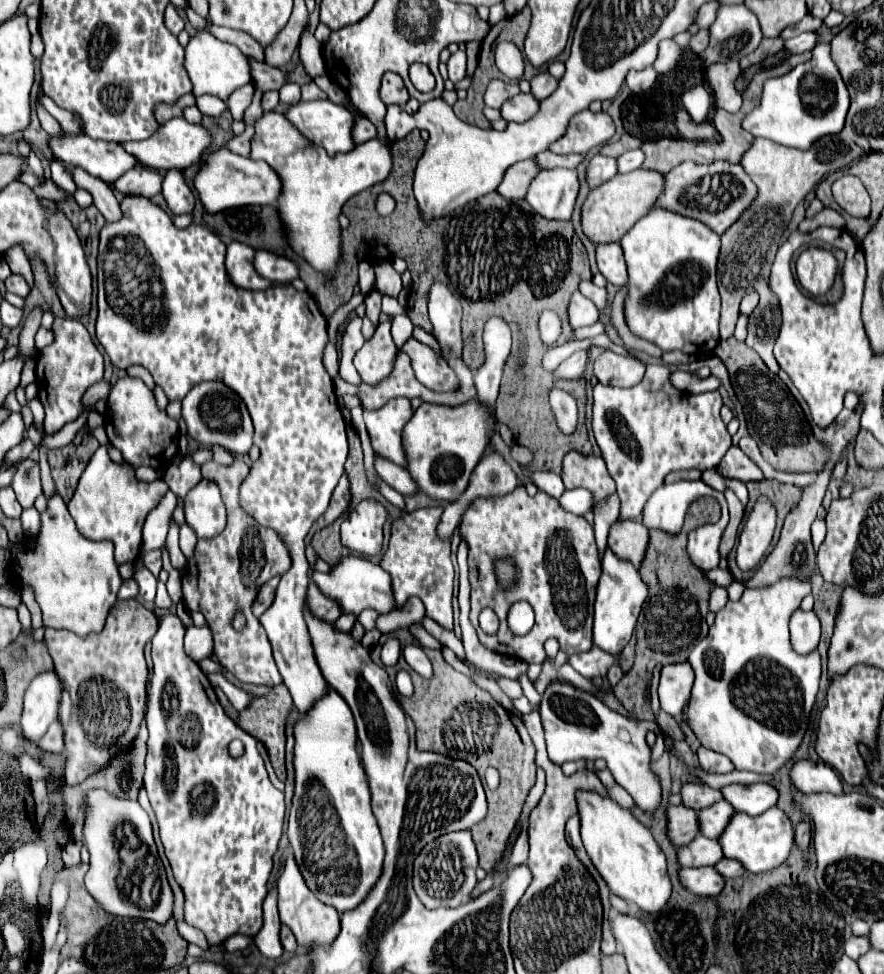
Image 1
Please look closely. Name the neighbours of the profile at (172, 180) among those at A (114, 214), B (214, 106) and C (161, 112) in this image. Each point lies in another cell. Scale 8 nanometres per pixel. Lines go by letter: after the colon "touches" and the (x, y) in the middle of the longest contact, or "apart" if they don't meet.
A: apart
B: apart
C: apart

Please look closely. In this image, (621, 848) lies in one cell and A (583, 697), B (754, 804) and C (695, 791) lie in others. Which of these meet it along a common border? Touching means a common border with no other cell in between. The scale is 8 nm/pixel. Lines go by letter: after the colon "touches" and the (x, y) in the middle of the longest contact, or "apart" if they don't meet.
A: touches (620, 785)
B: apart
C: apart

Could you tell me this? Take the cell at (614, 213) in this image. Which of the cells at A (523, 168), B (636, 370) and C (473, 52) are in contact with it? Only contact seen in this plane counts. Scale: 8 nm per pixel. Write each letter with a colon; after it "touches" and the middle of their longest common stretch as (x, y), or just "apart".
A: apart
B: apart
C: apart

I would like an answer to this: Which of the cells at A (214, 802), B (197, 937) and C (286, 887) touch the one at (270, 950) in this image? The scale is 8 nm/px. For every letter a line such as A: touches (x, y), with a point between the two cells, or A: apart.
A: touches (263, 913)
B: apart
C: touches (277, 900)

